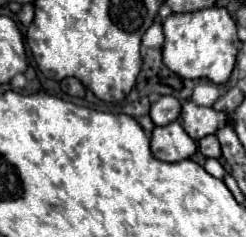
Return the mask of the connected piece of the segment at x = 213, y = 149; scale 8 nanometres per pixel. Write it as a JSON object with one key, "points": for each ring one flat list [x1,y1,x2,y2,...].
{"points":[[206,136,198,142,200,146,200,152,206,156,206,158,220,158,222,152,220,152,220,142,216,136]]}

